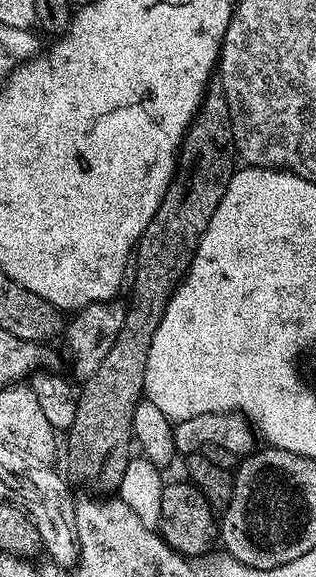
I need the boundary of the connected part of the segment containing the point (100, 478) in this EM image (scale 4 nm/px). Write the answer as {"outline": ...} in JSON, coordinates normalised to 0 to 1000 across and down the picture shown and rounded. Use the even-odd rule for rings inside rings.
{"outline":[[[674,146],[636,168],[636,184],[617,194],[585,239],[573,244],[573,256],[560,262],[560,293],[551,295],[547,308],[535,314],[528,333],[491,374],[478,374],[478,388],[465,388],[453,409],[434,419],[427,466],[415,475],[421,518],[411,520],[408,532],[392,532],[389,568],[377,582],[364,582],[364,596],[351,596],[351,610],[326,617],[326,631],[313,631],[294,650],[253,664],[256,679],[250,672],[250,681],[241,685],[237,731],[212,747],[218,808],[250,834],[272,835],[282,842],[310,842],[320,847],[310,851],[367,851],[389,832],[389,818],[415,792],[408,771],[418,775],[427,766],[421,756],[427,707],[453,695],[459,681],[465,610],[478,610],[478,589],[503,568],[503,555],[516,555],[522,525],[547,515],[560,490],[598,473],[598,459],[611,456],[630,416],[649,406],[655,388],[668,388],[668,374],[680,374],[680,360],[693,360],[693,347],[706,347],[706,333],[718,333],[718,319],[731,312],[741,293],[744,262],[731,194],[718,187],[718,166],[706,153],[696,146]]]}

